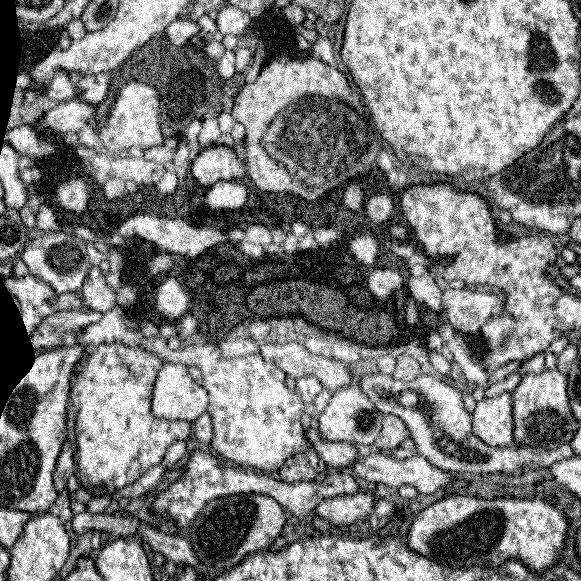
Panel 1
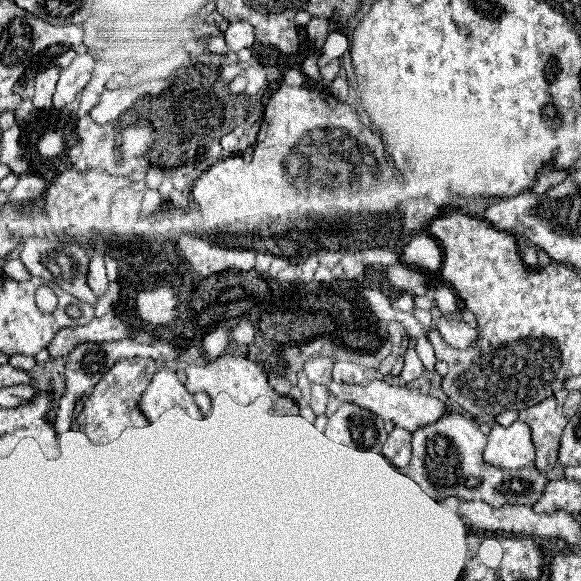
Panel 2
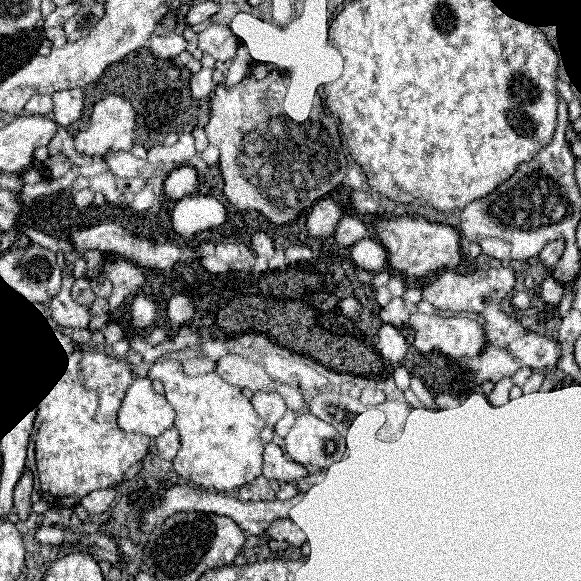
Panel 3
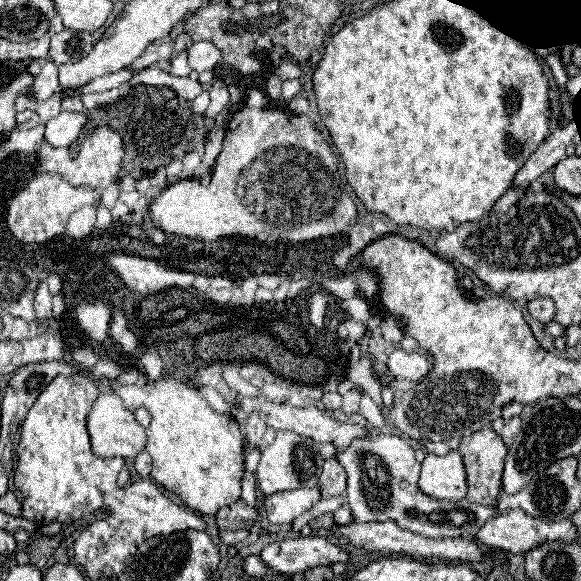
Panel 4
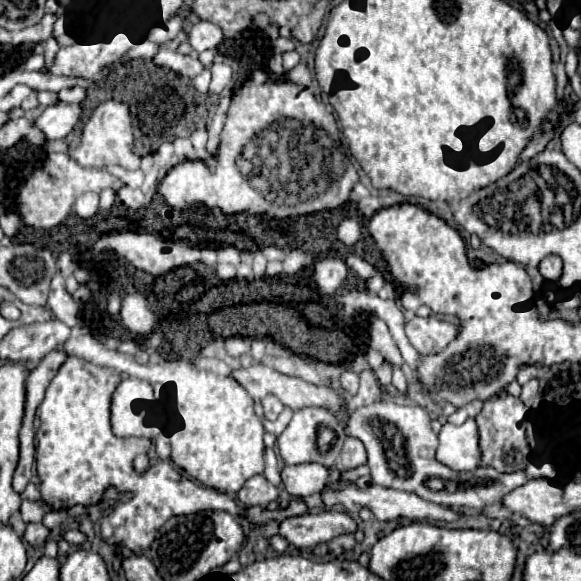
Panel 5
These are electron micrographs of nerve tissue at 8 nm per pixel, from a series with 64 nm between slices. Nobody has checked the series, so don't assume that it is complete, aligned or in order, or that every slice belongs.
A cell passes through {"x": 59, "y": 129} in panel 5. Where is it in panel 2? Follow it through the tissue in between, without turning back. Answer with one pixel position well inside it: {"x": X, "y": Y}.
{"x": 113, "y": 103}

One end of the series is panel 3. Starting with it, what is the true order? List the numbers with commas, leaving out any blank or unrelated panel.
3, 1, 5, 4, 2

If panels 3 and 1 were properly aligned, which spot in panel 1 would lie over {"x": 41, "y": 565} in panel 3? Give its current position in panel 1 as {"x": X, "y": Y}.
{"x": 84, "y": 553}

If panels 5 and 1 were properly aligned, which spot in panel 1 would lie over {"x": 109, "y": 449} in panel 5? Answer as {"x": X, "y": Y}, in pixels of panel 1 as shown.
{"x": 147, "y": 435}

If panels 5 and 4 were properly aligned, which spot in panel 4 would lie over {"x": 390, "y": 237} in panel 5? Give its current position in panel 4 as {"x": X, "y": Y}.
{"x": 381, "y": 267}

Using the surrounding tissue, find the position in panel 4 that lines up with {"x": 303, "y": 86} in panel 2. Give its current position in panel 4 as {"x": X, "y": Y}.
{"x": 263, "y": 107}

